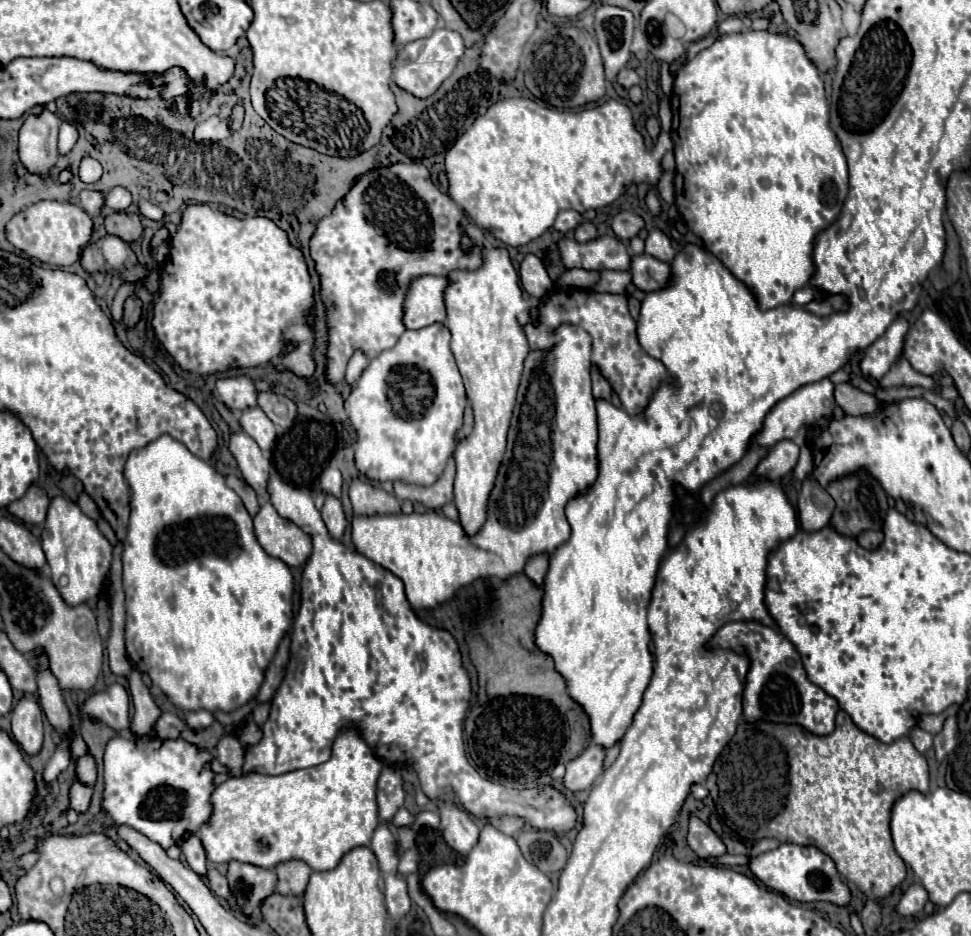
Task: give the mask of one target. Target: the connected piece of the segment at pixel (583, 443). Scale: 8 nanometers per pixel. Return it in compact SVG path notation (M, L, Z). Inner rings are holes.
M562 325L556 331L556 345L552 351L528 353L512 415L512 425L508 431L508 449L488 503L488 519L474 537L468 537L462 531L460 523L454 523L448 517L434 511L428 511L424 515L356 515L352 519L352 541L356 551L364 553L368 559L376 561L378 565L392 571L396 577L404 581L406 597L412 609L420 611L436 607L452 599L452 595L460 587L470 585L476 579L508 579L510 575L520 573L524 569L524 563L532 555L552 553L558 545L568 541L572 529L568 527L564 507L572 497L586 491L598 475L598 421L590 387L590 349L592 341L586 331L574 325Z

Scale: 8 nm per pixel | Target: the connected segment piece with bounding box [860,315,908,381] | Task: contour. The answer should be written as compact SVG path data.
M898 315L896 321L886 329L886 333L862 351L860 371L876 381L884 377L892 367L892 363L902 355L902 343L906 333L908 333L908 321L904 315Z

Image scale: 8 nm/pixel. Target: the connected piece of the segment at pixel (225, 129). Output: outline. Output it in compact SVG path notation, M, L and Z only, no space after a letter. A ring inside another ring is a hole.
M210 117L206 121L200 121L194 129L196 141L222 141L228 135L230 135L228 119L222 119L222 117Z

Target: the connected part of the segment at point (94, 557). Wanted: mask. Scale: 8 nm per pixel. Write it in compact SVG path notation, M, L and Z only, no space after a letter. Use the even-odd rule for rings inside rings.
M54 497L48 509L48 517L42 527L42 549L46 553L46 561L52 569L52 581L62 593L68 605L80 605L84 601L96 601L106 571L110 571L112 561L112 545L108 539L98 531L96 521L80 511L80 507L66 499ZM66 575L68 583L60 585L60 577Z

